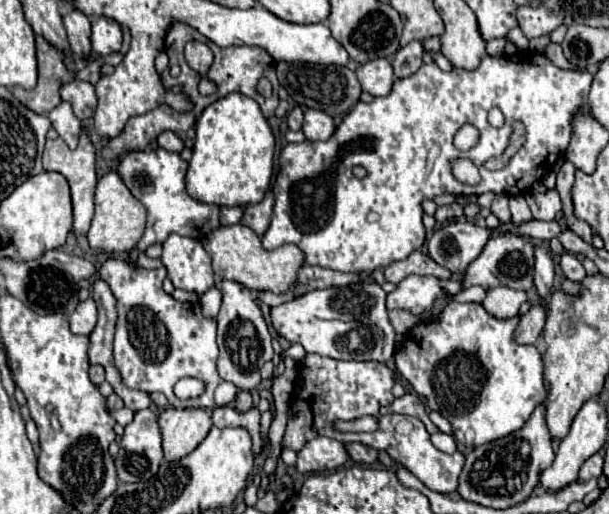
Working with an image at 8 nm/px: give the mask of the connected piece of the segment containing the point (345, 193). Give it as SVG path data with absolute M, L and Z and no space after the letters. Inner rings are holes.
M518 52L518 60L512 56L484 56L480 66L472 72L450 70L444 72L436 62L422 64L418 72L406 78L398 78L394 88L384 98L374 98L372 102L358 102L352 112L346 114L338 130L326 142L304 140L300 144L288 144L278 158L278 174L274 182L274 212L272 222L262 236L262 246L274 250L282 244L296 244L304 252L306 264L318 264L322 268L338 272L366 272L372 274L376 268L386 268L396 260L404 260L410 252L422 248L424 244L424 224L422 224L422 202L432 200L438 194L454 196L478 196L482 192L520 196L528 194L530 186L544 178L562 158L570 144L574 114L584 108L592 84L592 74L578 74L554 66L544 54L538 52ZM500 108L506 114L506 124L502 128L492 128L488 124L488 110ZM522 122L526 128L526 140L502 170L484 170L484 162L494 156L502 156L510 146L512 124ZM462 124L474 124L480 130L480 142L468 152L454 148L452 138ZM456 158L472 160L480 170L480 182L476 186L462 184L454 178L450 162ZM364 166L368 176L354 180L352 168Z

